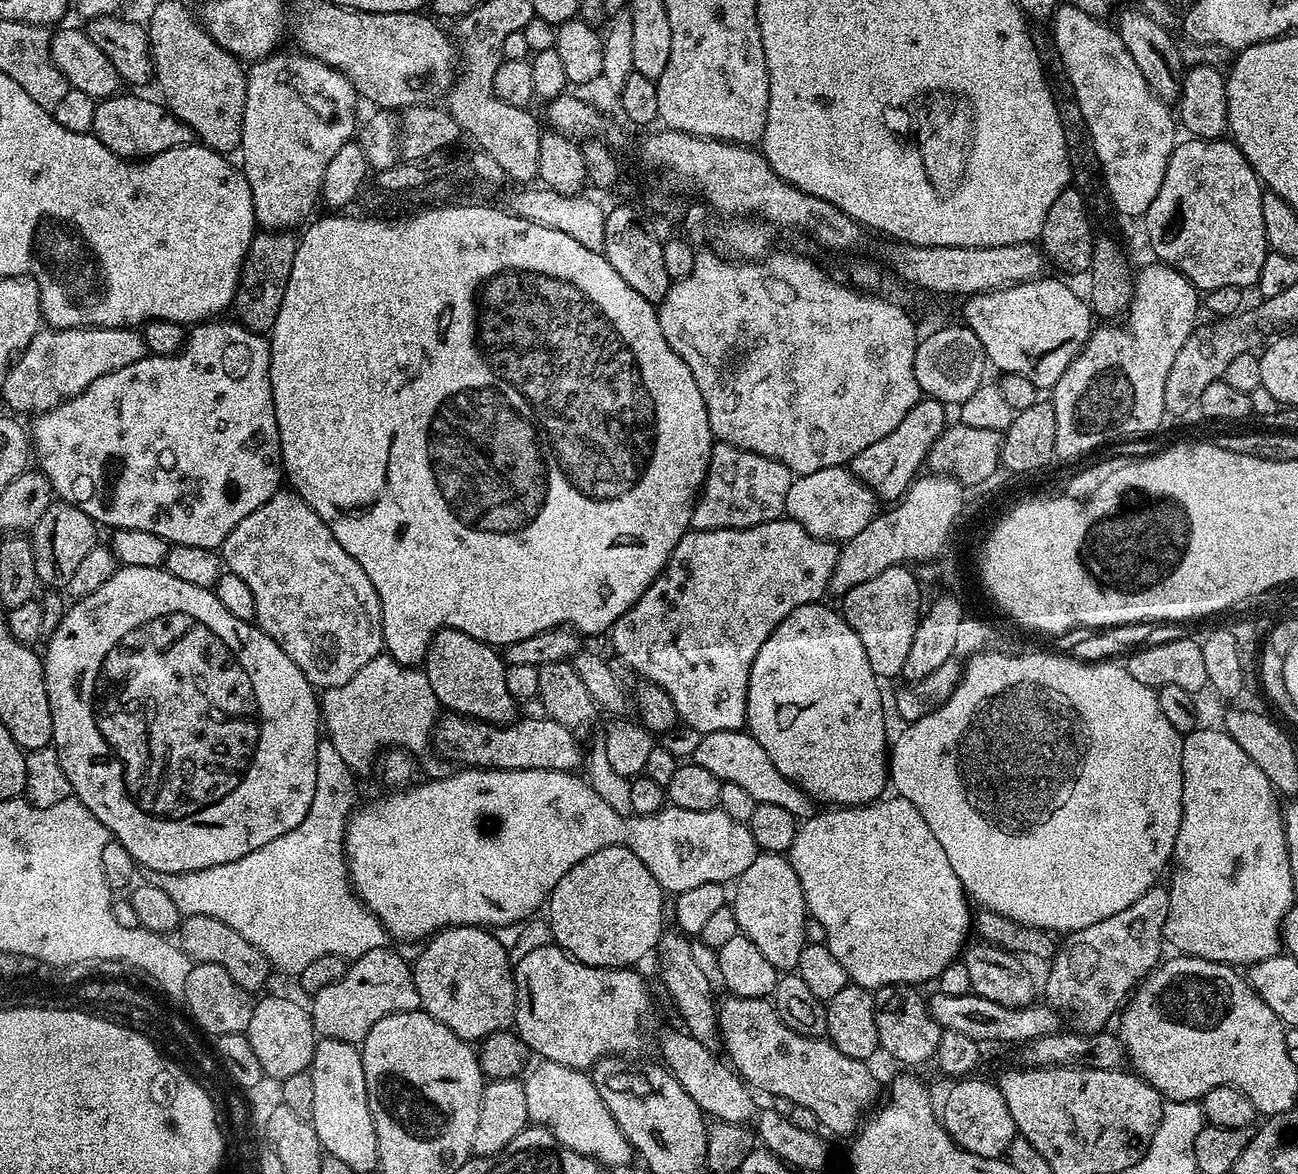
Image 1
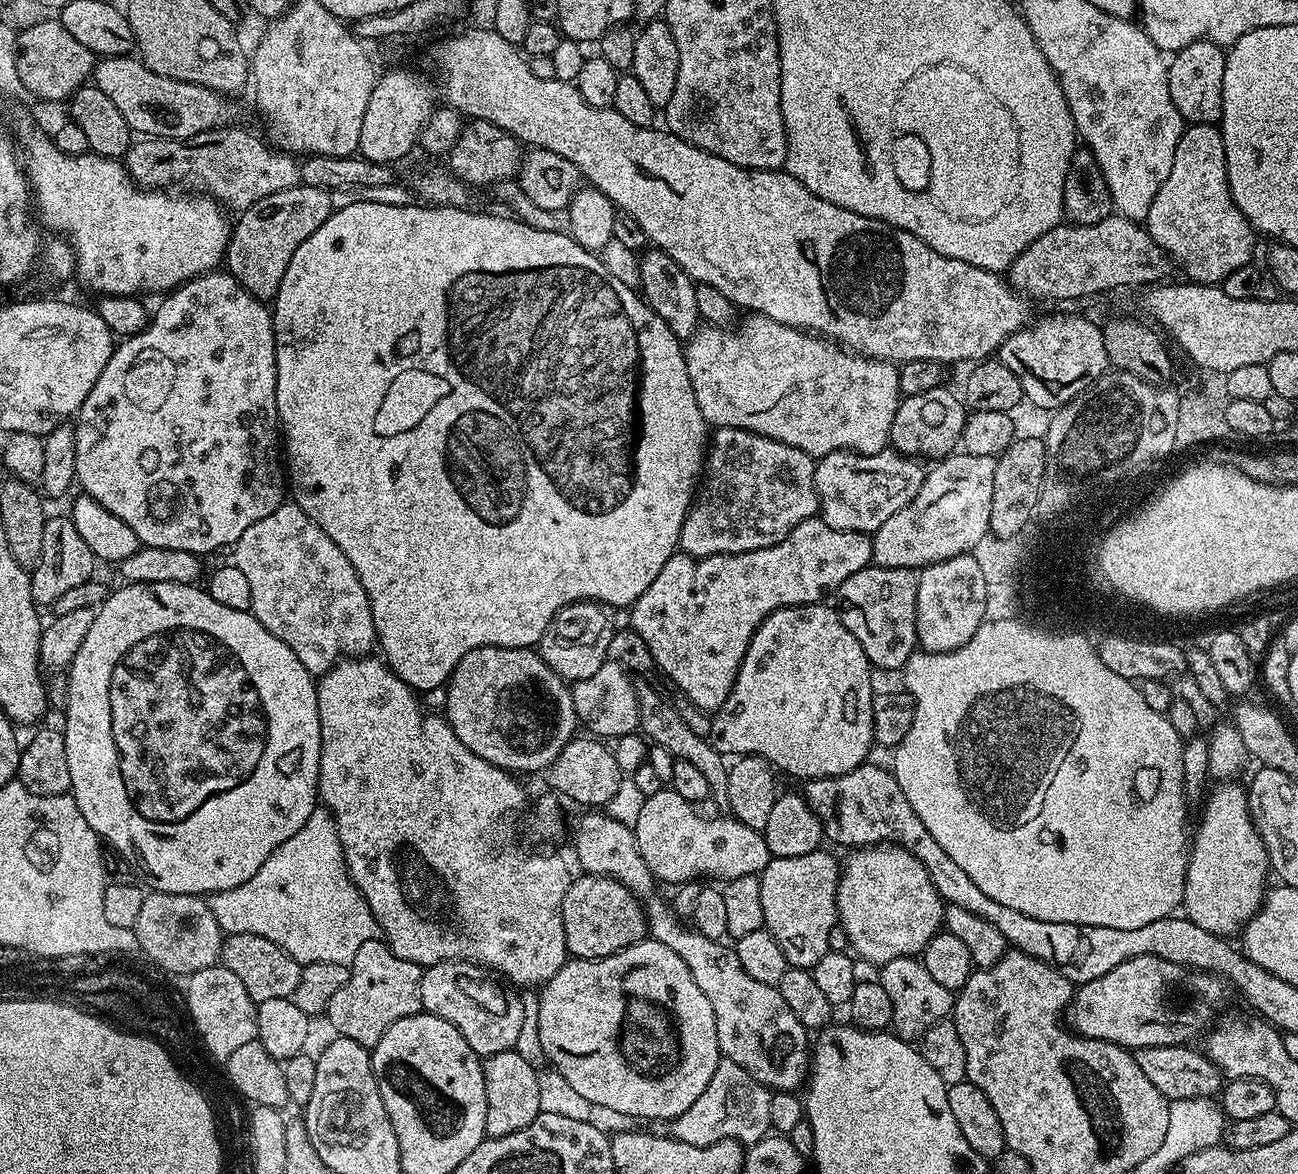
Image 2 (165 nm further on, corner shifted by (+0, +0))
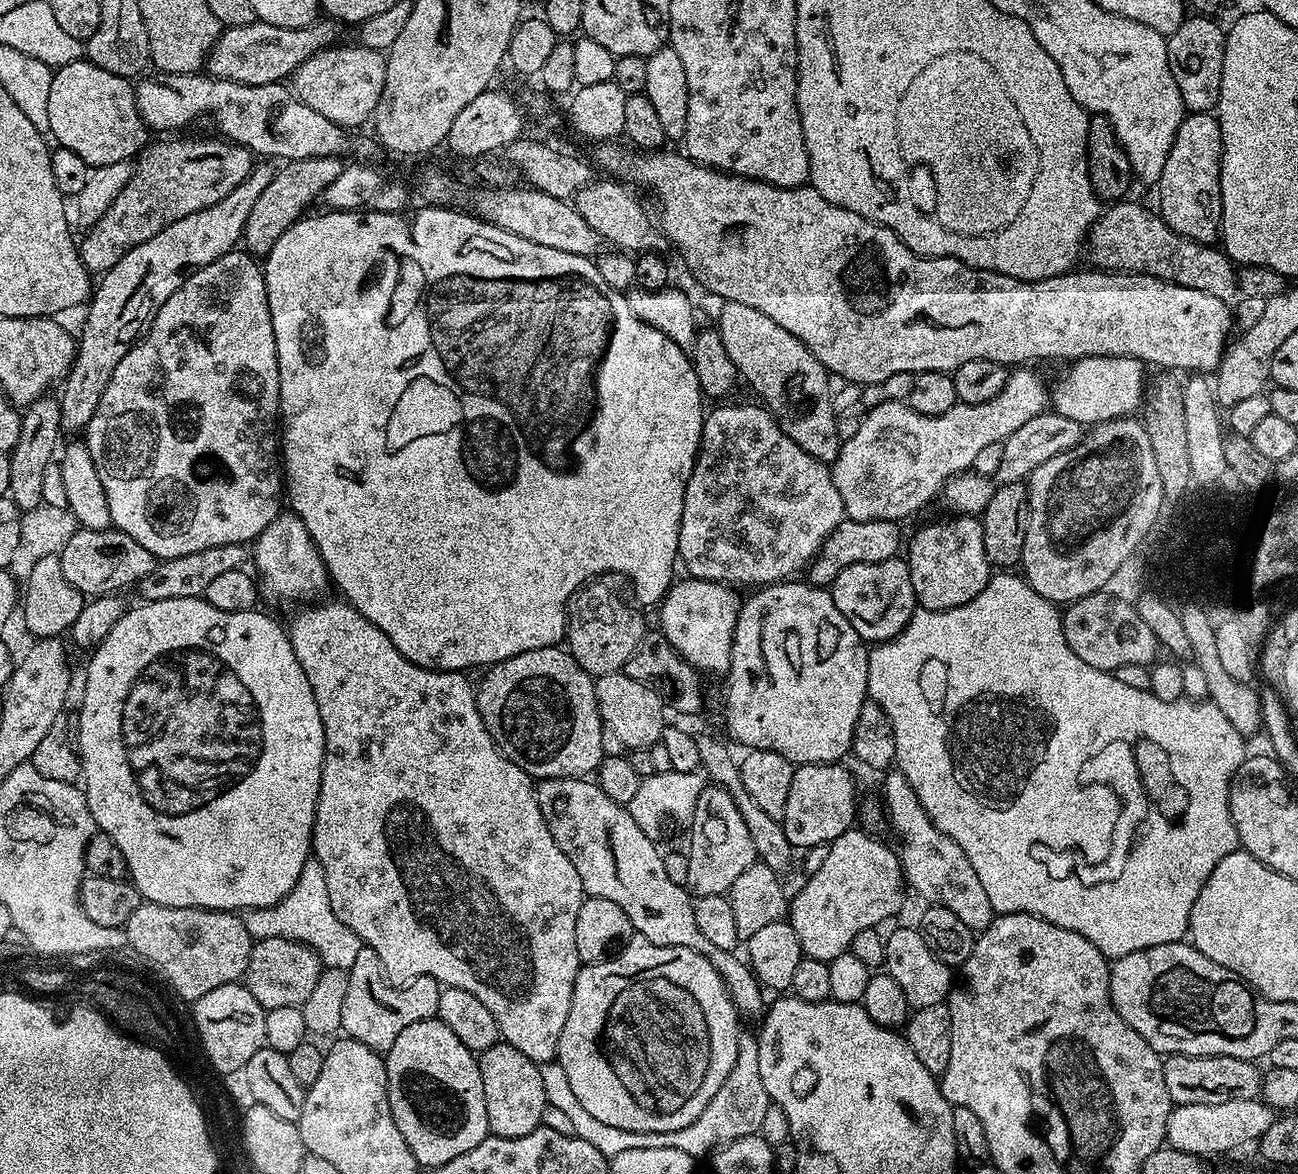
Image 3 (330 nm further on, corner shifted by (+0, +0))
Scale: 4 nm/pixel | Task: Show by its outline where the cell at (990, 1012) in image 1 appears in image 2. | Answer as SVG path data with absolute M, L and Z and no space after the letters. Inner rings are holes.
M1139 956L1114 966L1110 974L1102 974L1102 978L1094 978L1094 982L1079 985L1066 1009L1066 1020L1081 1036L1114 1042L1129 1050L1167 1044L1187 1045L1199 1032L1207 1033L1213 1027L1216 1011L1224 1004L1224 991L1226 985L1219 976L1187 968L1178 962L1166 962L1166 958Z

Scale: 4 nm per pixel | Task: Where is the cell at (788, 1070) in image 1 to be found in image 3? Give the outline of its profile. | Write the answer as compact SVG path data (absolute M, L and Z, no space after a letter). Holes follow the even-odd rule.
M554 778L553 780L542 780L535 785L538 806L546 818L546 826L550 834L554 834L554 842L574 862L574 870L578 870L578 878L582 878L582 886L588 896L606 898L614 902L614 906L622 906L626 918L630 918L633 933L645 936L650 942L658 946L686 946L690 950L700 952L714 966L718 972L727 996L732 1000L732 1005L741 1017L759 1017L765 1011L766 999L762 991L762 985L752 973L751 968L743 959L736 957L735 951L723 952L714 946L714 942L703 936L702 930L698 930L698 922L694 922L694 900L689 889L683 883L672 880L660 852L656 849L657 841L648 836L630 818L627 807L616 804L600 789L599 783L588 778Z

